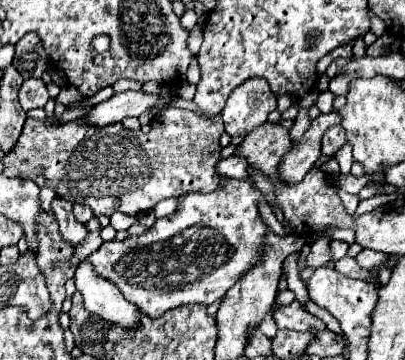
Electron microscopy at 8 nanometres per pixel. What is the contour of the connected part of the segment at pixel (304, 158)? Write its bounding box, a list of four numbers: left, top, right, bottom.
[279,110,341,182]

